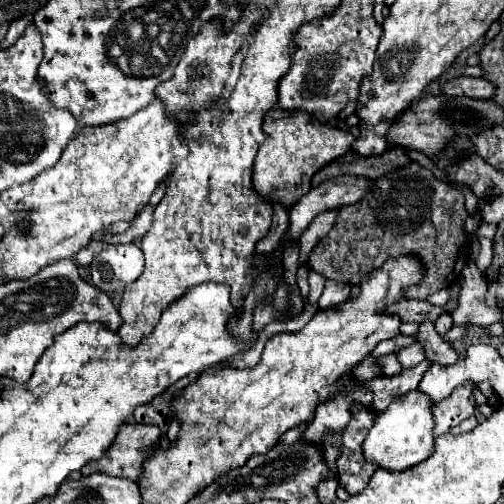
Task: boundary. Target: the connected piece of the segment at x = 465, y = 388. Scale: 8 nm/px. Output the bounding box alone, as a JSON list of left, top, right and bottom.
[432,381,476,437]

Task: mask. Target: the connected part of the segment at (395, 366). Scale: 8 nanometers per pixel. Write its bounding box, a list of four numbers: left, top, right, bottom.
[382,353,402,375]

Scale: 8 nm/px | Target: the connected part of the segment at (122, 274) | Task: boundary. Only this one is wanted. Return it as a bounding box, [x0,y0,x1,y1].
[90,243,142,293]

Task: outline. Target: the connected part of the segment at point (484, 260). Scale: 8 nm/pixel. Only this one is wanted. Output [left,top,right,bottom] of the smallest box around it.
[476,238,492,273]

